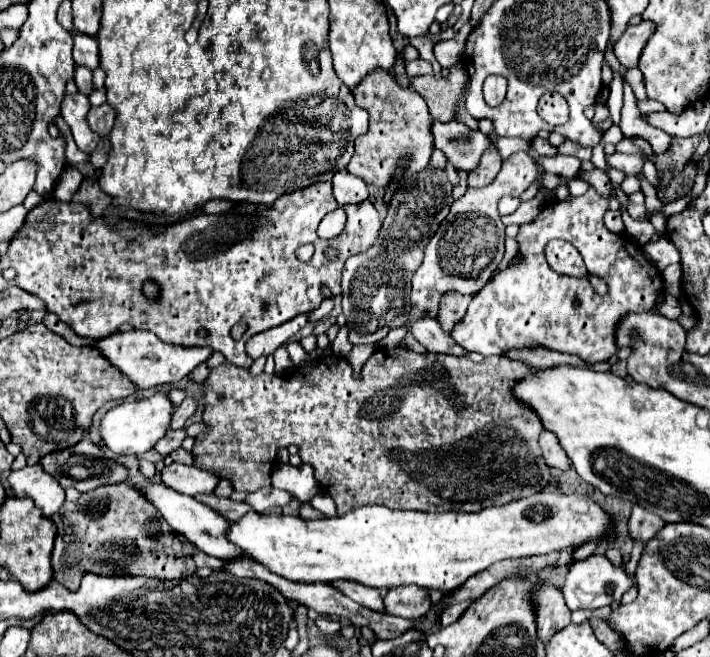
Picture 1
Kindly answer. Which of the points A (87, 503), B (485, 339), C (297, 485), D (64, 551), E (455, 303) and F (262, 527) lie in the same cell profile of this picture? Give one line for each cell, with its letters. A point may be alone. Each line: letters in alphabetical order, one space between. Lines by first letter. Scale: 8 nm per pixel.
A D
B
C
E
F

